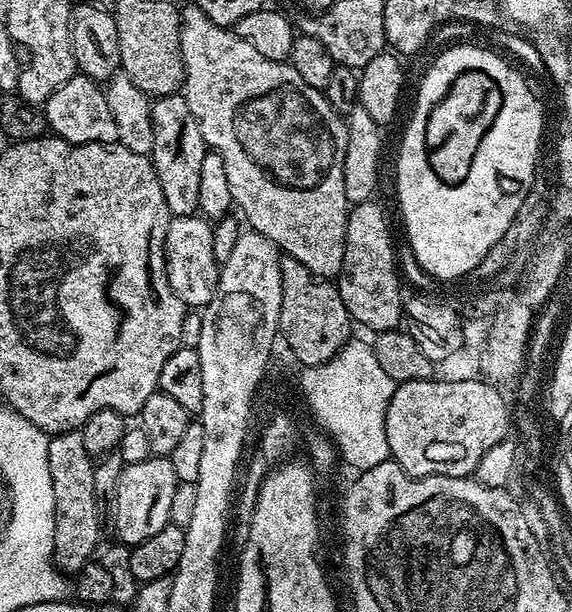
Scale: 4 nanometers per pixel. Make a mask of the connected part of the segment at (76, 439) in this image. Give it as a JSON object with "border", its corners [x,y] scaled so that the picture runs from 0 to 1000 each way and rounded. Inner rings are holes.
{"border":[[[138,703],[101,706],[84,722],[84,760],[94,794],[93,917],[107,936],[131,938],[163,913],[175,882],[175,824],[164,814],[164,748],[143,729]]]}

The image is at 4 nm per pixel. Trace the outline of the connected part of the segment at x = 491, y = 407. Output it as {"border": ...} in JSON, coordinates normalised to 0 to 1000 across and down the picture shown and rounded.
{"border":[[[726,621],[694,627],[675,670],[675,722],[684,750],[722,781],[815,778],[832,770],[843,742],[888,711],[892,660],[864,627],[832,621]]]}

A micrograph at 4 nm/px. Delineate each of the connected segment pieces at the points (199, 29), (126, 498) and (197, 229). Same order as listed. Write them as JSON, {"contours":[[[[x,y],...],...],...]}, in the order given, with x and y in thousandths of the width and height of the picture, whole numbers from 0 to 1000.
{"contours":[[[[336,3],[315,13],[315,74],[322,96],[318,155],[353,212],[365,243],[379,248],[395,275],[411,338],[434,358],[432,371],[458,382],[498,418],[512,418],[554,454],[593,453],[601,426],[601,391],[612,335],[601,302],[601,260],[608,206],[580,176],[568,152],[528,134],[510,106],[455,92],[411,51],[371,39]]],[[[294,748],[257,750],[245,752],[240,758],[219,757],[206,781],[206,807],[199,825],[203,876],[222,892],[255,886],[255,879],[269,879],[276,866],[297,855],[297,820],[311,789],[304,761]]],[[[348,351],[302,355],[294,366],[287,397],[294,459],[330,505],[355,505],[372,490],[379,474],[386,436],[374,422],[371,374],[369,364]]]]}

